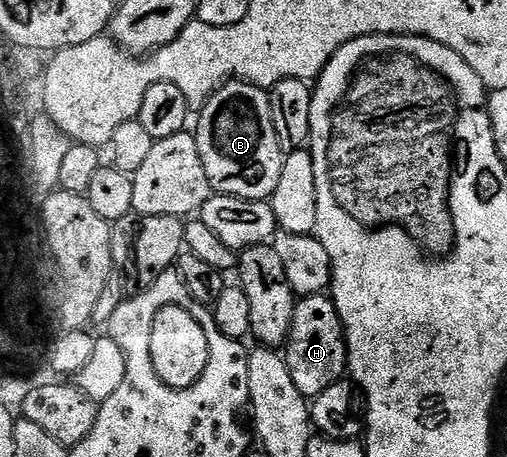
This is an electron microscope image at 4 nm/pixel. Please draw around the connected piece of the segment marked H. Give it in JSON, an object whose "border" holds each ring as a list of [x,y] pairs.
{"border":[[[328,295],[302,297],[297,300],[292,326],[288,332],[286,342],[286,360],[290,367],[290,376],[294,378],[294,387],[302,391],[302,395],[309,399],[322,395],[330,383],[341,380],[348,367],[348,344],[344,342],[344,325],[336,310],[336,302]]]}

